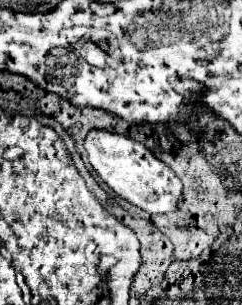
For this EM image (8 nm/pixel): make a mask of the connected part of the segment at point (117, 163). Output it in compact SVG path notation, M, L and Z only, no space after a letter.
M95 129L89 131L89 137L85 137L85 149L97 175L129 203L147 213L171 213L177 209L181 179L175 175L175 171L171 171L171 167L167 167L167 163L159 161L147 147L143 147L143 143L127 139L125 135Z

